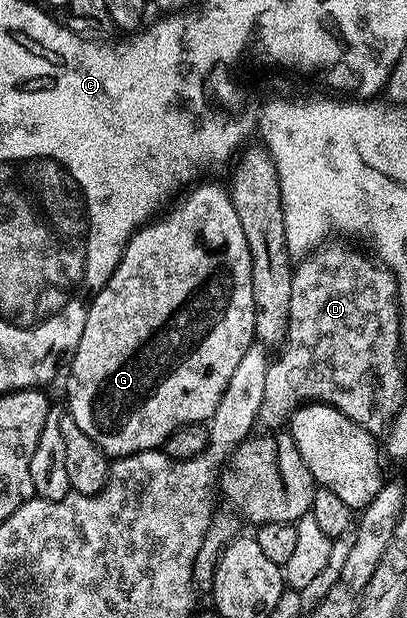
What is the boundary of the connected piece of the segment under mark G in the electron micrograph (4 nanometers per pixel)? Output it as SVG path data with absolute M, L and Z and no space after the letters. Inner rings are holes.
M201 184L193 188L166 216L158 215L141 225L133 237L125 243L125 250L111 278L100 288L89 302L89 313L83 326L83 338L79 338L77 351L72 353L69 364L69 385L65 392L69 395L67 415L75 418L75 426L91 438L110 458L134 456L137 452L152 452L160 449L165 440L179 426L200 424L208 421L219 406L219 398L235 374L243 354L255 342L255 302L251 294L251 250L247 250L247 238L243 238L243 226L239 226L239 214L231 202L228 191L217 184Z

